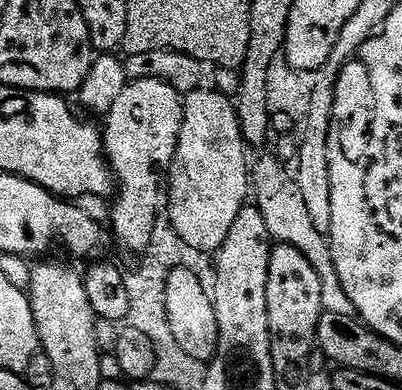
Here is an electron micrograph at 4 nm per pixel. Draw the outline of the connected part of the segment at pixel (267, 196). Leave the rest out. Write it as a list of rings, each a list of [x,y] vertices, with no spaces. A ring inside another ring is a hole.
[[[266,157],[252,169],[252,193],[260,215],[264,215],[264,223],[268,227],[271,238],[275,242],[296,247],[316,267],[320,281],[324,287],[324,310],[332,315],[355,316],[356,310],[352,299],[344,291],[340,283],[338,269],[330,254],[330,242],[316,229],[312,216],[308,213],[307,204],[301,194],[297,180],[286,174],[286,169],[274,157]]]

